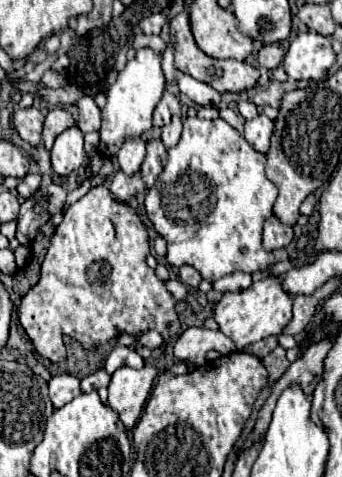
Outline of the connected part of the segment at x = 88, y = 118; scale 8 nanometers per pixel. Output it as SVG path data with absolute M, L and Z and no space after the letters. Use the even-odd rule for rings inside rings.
M88 95L80 97L76 101L76 107L78 107L78 123L76 125L80 127L82 133L100 129L100 109L92 97L88 97Z

